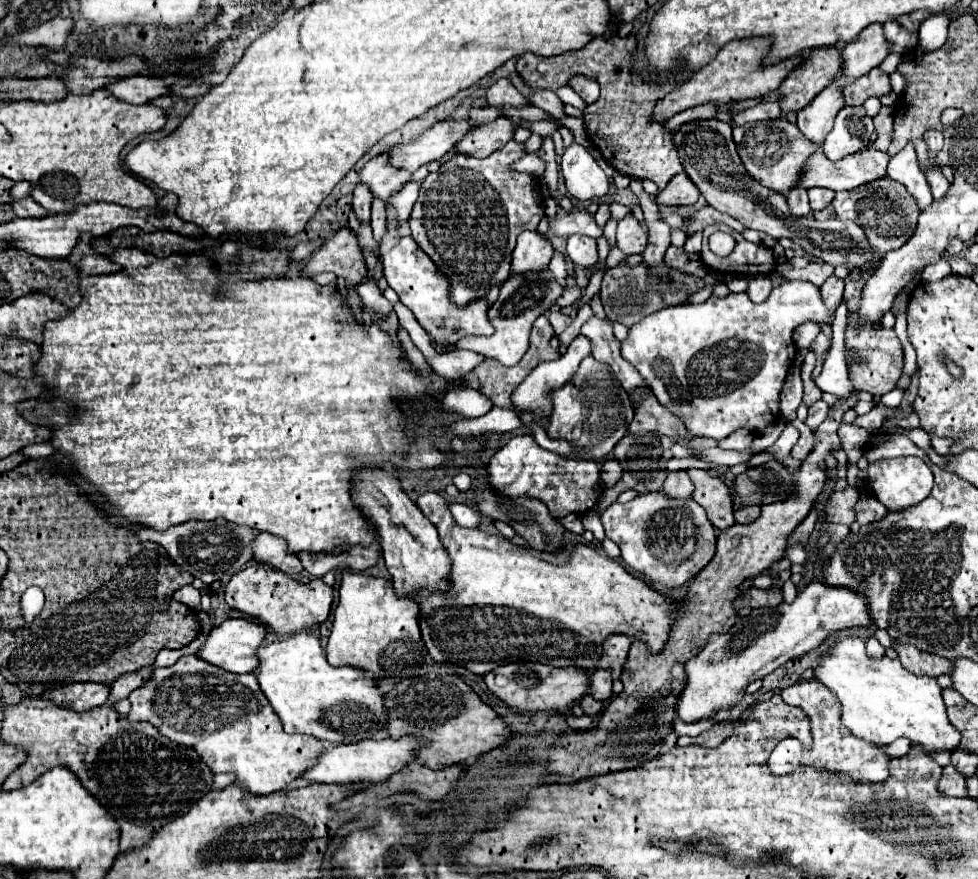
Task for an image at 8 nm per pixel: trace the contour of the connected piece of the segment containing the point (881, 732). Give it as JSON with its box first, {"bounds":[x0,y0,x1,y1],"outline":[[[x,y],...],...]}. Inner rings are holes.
{"bounds":[815,636,961,752],"outline":[[[843,636],[833,644],[825,644],[823,652],[819,666],[815,668],[815,678],[837,694],[843,712],[841,720],[857,738],[887,746],[905,736],[911,742],[925,746],[927,752],[953,752],[959,748],[961,732],[947,718],[937,678],[907,672],[899,658],[869,658],[865,642],[855,636]]]}

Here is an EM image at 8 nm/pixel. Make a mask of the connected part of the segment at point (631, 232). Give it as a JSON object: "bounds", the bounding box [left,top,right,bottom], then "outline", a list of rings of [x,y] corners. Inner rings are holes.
{"bounds":[617,216,647,254],"outline":[[[625,216],[617,226],[617,246],[625,254],[643,254],[647,246],[647,230],[635,216]]]}

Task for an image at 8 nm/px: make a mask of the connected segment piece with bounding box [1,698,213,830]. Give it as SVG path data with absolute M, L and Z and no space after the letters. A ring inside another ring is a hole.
M25 698L15 706L5 706L5 720L1 730L1 742L25 746L29 750L29 758L23 766L19 766L3 784L3 790L17 790L29 786L41 774L55 766L65 766L75 772L81 784L99 800L103 806L117 818L125 822L133 822L139 826L149 826L159 830L163 824L187 814L193 804L197 804L213 786L213 772L205 762L201 762L199 754L193 748L183 748L169 738L165 738L155 726L147 722L129 722L123 718L113 706L99 706L87 712L73 712L57 706L49 700L31 700Z

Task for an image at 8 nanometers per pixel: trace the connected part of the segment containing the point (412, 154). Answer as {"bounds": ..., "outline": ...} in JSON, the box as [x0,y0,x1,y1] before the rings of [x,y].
{"bounds":[391,120,475,172],"outline":[[[469,120],[459,122],[437,122],[431,130],[423,132],[413,142],[397,144],[391,150],[391,164],[415,172],[419,166],[439,160],[447,154],[475,124]]]}

